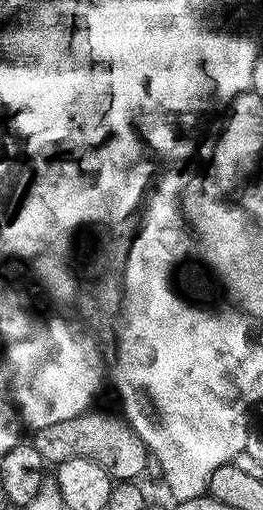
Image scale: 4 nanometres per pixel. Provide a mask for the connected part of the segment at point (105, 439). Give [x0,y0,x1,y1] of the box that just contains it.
[31,408,151,480]

